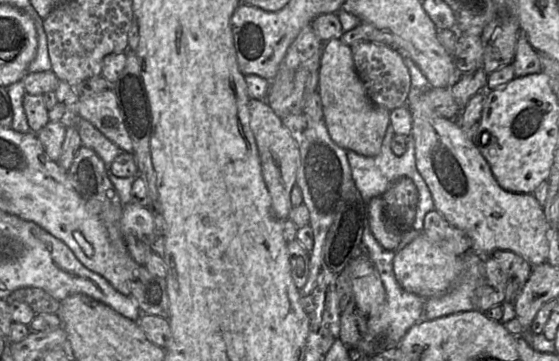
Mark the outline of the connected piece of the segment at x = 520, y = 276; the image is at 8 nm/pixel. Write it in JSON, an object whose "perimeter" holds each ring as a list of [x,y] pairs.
{"perimeter":[[[496,250],[490,257],[499,263],[506,278],[505,301],[513,304],[527,282],[533,266],[523,257],[508,250]]]}

